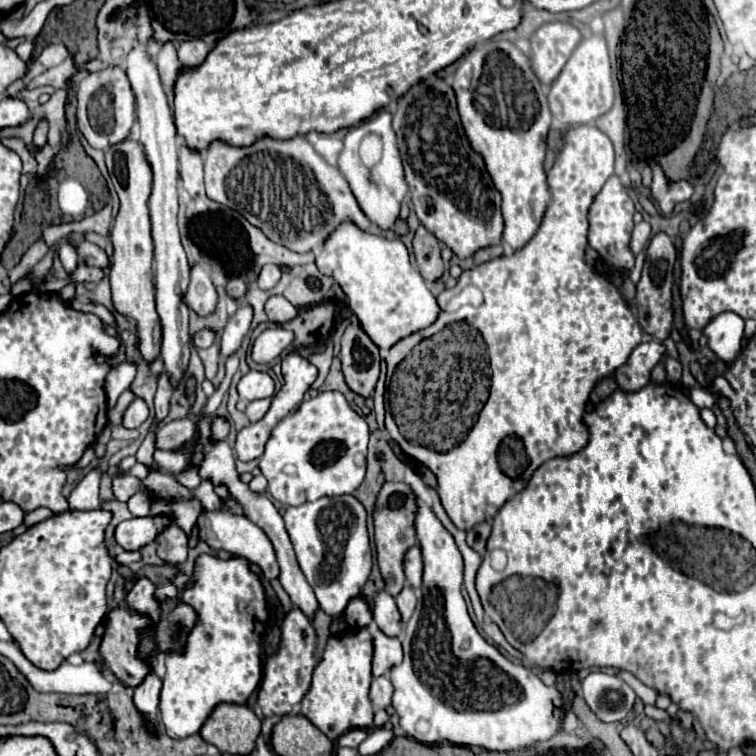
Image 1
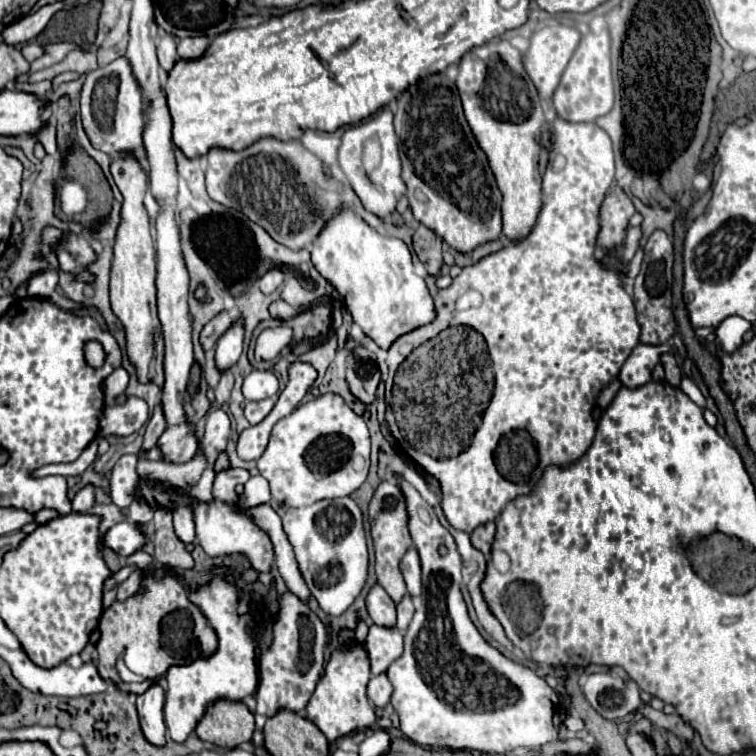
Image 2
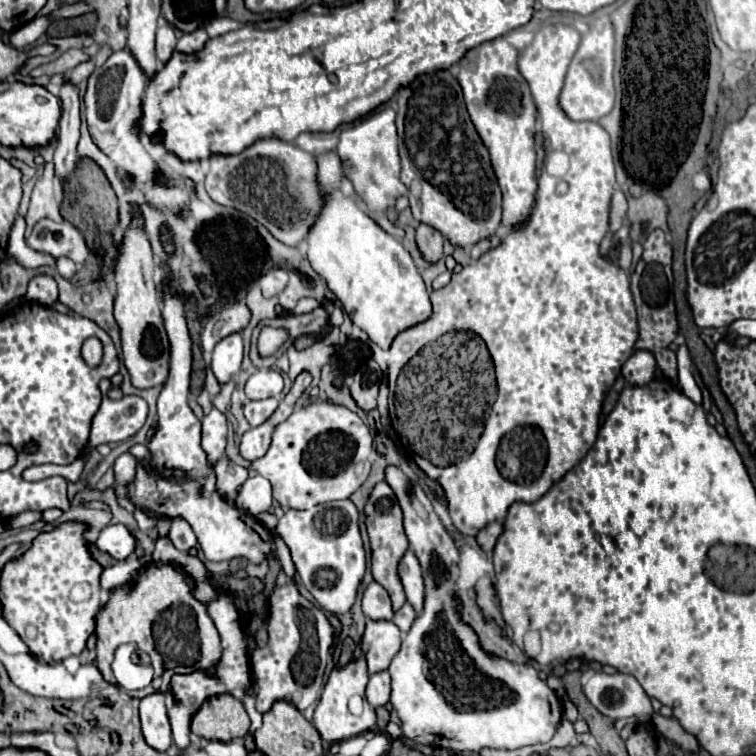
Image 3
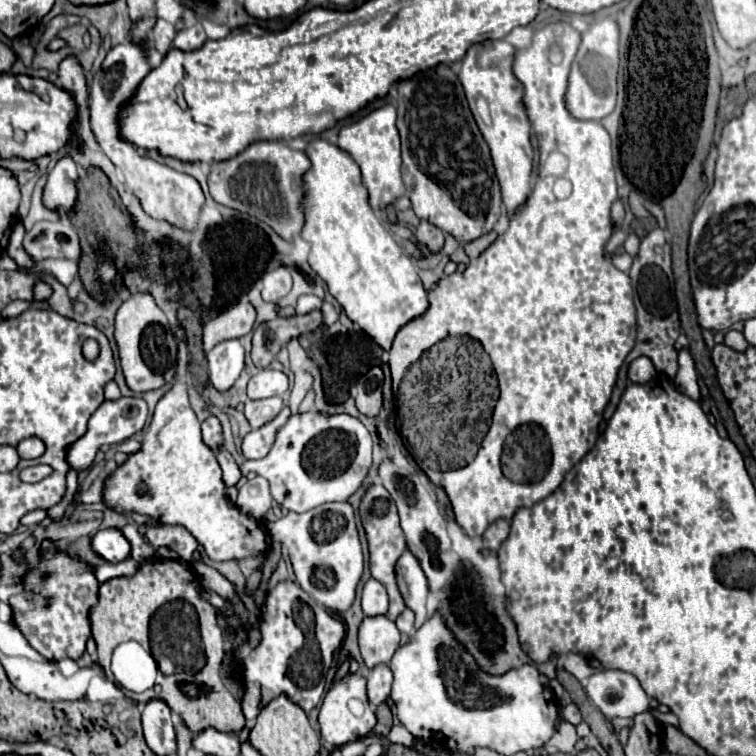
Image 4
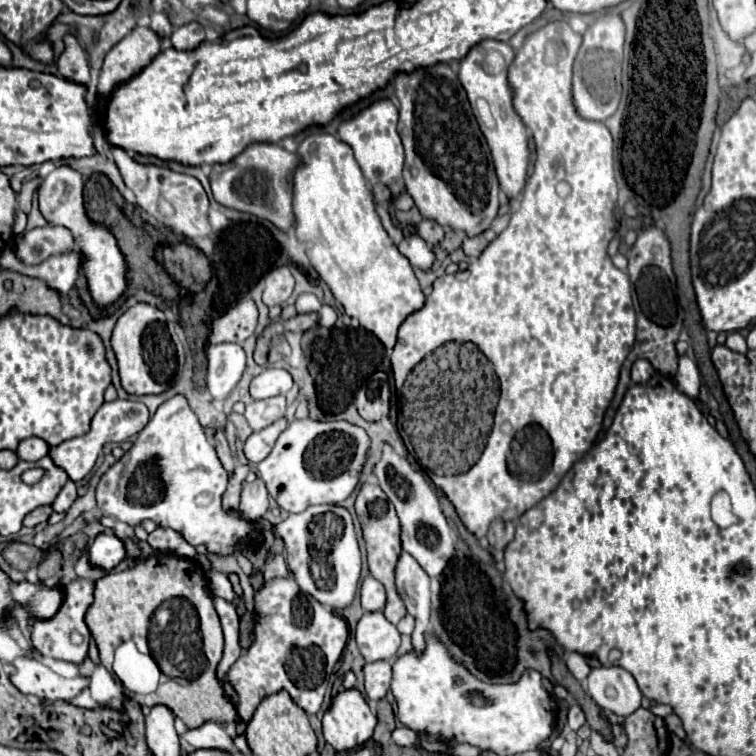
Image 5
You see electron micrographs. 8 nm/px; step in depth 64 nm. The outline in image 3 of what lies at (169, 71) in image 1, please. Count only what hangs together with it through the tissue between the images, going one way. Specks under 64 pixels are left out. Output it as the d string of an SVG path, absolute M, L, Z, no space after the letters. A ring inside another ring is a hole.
M164 22L160 24L160 28L156 30L156 56L160 58L160 62L168 62L168 58L172 56L176 48L176 34L174 34L174 28Z

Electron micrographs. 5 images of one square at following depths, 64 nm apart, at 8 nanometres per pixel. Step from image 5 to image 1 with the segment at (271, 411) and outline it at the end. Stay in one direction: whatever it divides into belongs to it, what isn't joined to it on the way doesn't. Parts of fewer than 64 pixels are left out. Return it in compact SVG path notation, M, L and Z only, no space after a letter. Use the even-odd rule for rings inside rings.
M264 398L264 400L254 400L254 402L248 402L248 408L246 408L246 416L250 418L250 422L258 422L264 418L264 414L268 412L272 400L270 398Z

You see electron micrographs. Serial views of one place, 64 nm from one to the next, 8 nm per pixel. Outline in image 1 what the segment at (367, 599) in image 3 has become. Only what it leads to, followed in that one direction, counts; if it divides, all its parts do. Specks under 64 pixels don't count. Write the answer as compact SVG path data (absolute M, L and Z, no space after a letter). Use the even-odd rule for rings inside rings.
M378 590L376 596L372 598L372 618L384 634L388 636L400 634L400 628L402 628L400 612L396 608L394 598L386 590Z

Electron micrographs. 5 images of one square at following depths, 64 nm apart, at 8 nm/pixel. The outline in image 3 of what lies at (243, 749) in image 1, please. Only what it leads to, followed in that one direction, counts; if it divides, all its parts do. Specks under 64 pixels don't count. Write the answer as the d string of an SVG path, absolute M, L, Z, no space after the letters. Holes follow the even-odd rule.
M220 694L204 700L194 712L190 730L206 740L232 740L242 738L248 732L250 718L238 698L232 694Z

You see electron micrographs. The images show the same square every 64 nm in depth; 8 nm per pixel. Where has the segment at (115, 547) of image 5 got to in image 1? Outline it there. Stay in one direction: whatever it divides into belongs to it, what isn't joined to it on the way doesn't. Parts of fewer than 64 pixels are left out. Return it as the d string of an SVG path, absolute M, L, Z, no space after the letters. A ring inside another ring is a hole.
M146 516L146 518L132 518L126 522L120 522L114 530L114 540L118 546L122 546L126 552L140 550L148 542L156 538L156 534L170 522L170 518L164 516Z

